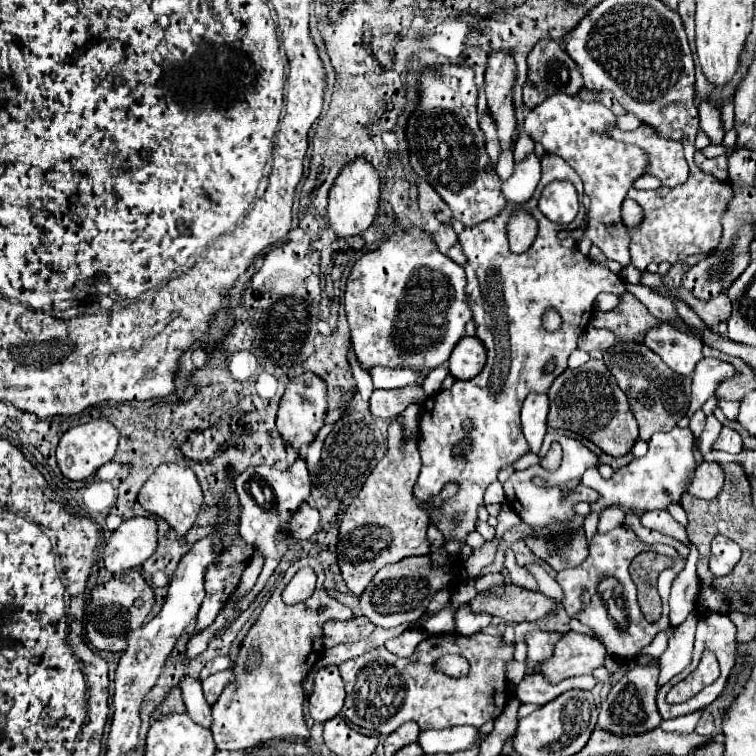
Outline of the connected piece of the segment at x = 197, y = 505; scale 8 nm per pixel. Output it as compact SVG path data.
M163 463L155 469L155 473L147 479L143 489L139 491L139 505L149 513L161 515L179 535L185 535L193 527L193 521L197 519L197 513L203 505L203 493L195 473L189 467L177 463Z

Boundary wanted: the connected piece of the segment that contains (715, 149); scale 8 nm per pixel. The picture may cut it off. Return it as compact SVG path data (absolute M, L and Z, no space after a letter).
M737 144L733 146L733 149L727 149L724 145L709 145L701 150L701 152L708 158L716 157L721 154L731 154L733 151L738 150Z

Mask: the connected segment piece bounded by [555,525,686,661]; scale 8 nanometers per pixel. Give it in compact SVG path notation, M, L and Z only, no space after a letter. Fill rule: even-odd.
M621 525L609 533L597 533L591 541L589 547L589 557L583 561L583 565L575 567L575 569L563 569L557 573L557 583L563 589L563 599L561 605L565 607L565 611L569 613L569 617L577 613L579 621L587 627L591 627L591 631L595 633L595 637L599 641L603 641L607 653L615 659L621 661L633 661L639 651L643 647L647 647L653 637L661 631L661 629L668 629L671 624L669 620L670 608L667 605L667 597L669 597L669 589L671 589L671 581L676 577L685 567L686 558L681 557L675 549L667 547L667 545L647 545L643 541L639 541L635 537L635 533L627 527ZM643 551L654 551L661 555L667 555L673 559L673 565L663 569L659 573L659 581L657 581L657 589L661 595L662 601L662 615L660 619L654 623L645 621L639 603L637 603L637 587L629 575L629 563L633 557L637 557ZM581 585L587 585L589 593L591 593L591 603L589 605L581 605L579 601L579 591Z

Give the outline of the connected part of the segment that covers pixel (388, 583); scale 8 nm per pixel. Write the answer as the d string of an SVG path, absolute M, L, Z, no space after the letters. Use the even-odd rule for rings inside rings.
M427 555L405 557L399 563L387 565L381 571L377 571L373 581L361 595L361 611L377 627L385 627L385 629L397 627L401 623L413 623L423 615L429 601L433 599L433 593L445 587L445 581L459 581L459 575L461 575L461 569L457 567L441 567L433 571L431 559Z

